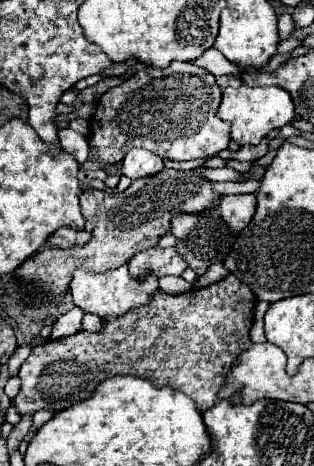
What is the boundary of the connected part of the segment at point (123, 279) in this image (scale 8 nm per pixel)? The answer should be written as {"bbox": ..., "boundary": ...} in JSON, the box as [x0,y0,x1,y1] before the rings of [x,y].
{"bbox":[69,264,159,318],"boundary":[[[129,264],[119,266],[117,270],[109,270],[109,272],[91,272],[85,268],[77,268],[73,274],[73,280],[69,284],[73,302],[83,308],[83,312],[91,312],[97,314],[99,318],[111,318],[111,316],[121,316],[131,308],[143,306],[151,300],[151,296],[157,292],[159,284],[157,284],[157,276],[145,272],[141,278],[133,278],[129,274]]]}

